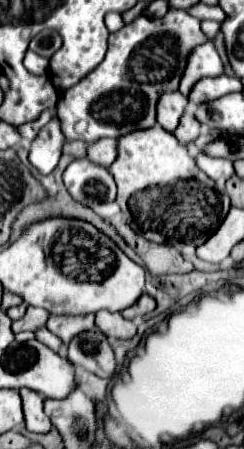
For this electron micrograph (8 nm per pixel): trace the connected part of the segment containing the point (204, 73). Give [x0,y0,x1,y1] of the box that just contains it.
[180,43,224,97]

